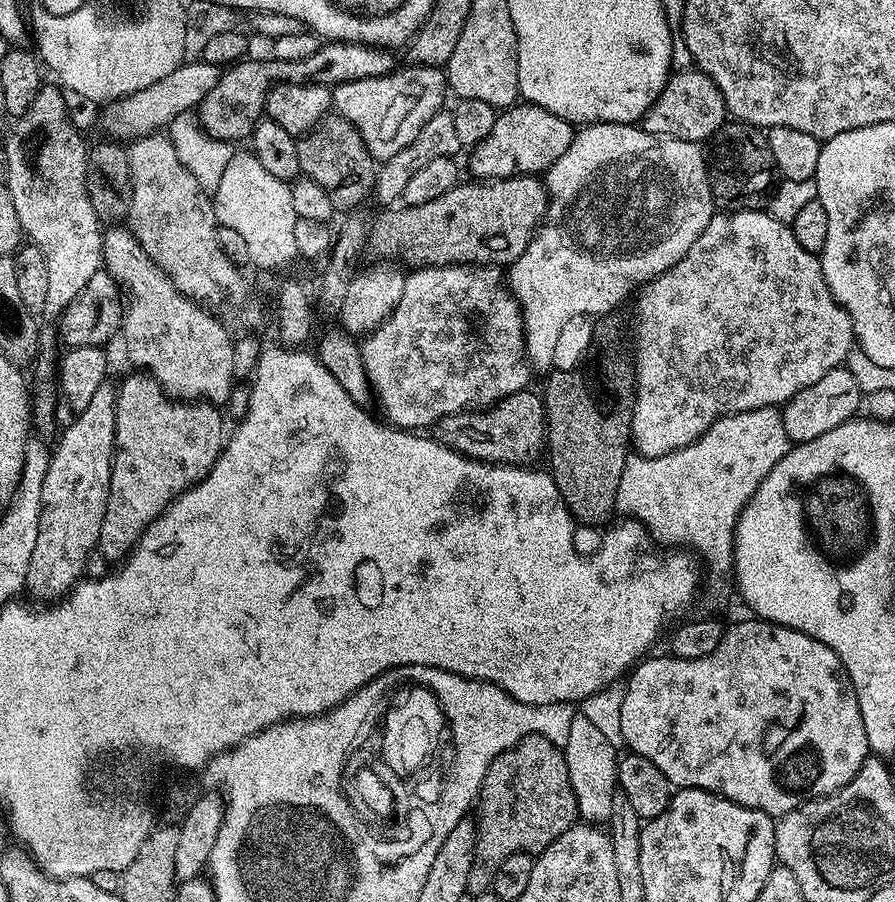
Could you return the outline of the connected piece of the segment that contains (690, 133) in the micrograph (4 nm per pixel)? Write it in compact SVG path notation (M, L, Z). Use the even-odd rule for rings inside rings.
M676 70L668 77L662 94L658 94L656 101L649 106L648 113L643 118L642 127L644 131L655 136L673 136L683 140L705 142L704 140L711 141L716 131L724 127L728 115L729 110L724 105L722 94L710 76L699 70Z

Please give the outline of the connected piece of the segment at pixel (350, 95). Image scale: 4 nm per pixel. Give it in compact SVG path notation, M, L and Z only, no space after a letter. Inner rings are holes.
M425 64L400 66L390 74L342 82L332 88L332 107L335 115L344 116L362 134L366 150L372 159L383 162L394 158L398 150L406 150L418 130L445 107L446 72L443 67L427 68Z

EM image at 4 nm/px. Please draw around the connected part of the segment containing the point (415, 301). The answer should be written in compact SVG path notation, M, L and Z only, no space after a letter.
M447 264L446 266L418 268L409 271L404 277L402 302L398 302L398 306L394 306L391 314L359 341L359 346L360 357L372 387L372 395L378 404L380 400L380 408L385 414L383 417L387 423L405 430L428 430L450 414L490 408L510 394L525 391L529 387L528 379L534 376L534 369L528 363L524 350L524 315L520 312L520 304L512 297L512 290L506 283L505 273L499 267L486 264Z

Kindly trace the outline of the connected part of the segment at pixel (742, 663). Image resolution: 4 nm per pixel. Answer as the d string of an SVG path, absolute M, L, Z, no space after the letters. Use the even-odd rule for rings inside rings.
M751 619L740 620L737 624L729 623L725 627L722 642L718 642L716 649L706 654L706 658L687 660L665 654L665 656L653 655L651 658L641 660L626 680L622 702L622 734L625 745L635 755L654 762L654 766L658 766L658 770L662 770L662 774L666 774L668 781L677 789L701 788L724 796L735 804L779 818L785 816L790 810L802 806L807 800L829 796L842 786L846 786L846 782L850 782L850 778L858 774L858 770L864 765L870 753L866 742L866 726L862 726L862 710L858 710L858 698L854 694L852 684L848 681L848 675L838 654L834 654L830 646L798 630L781 624L771 624L769 620Z

